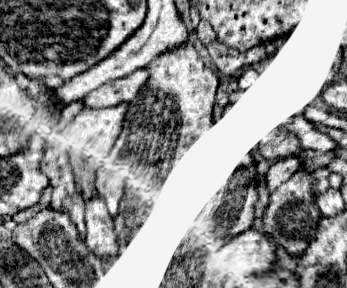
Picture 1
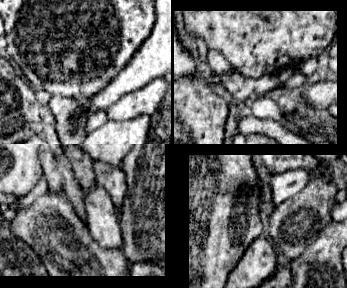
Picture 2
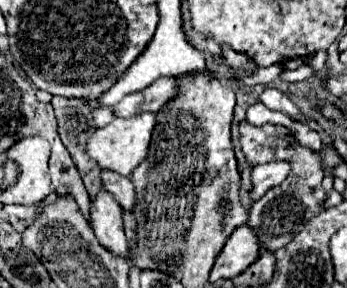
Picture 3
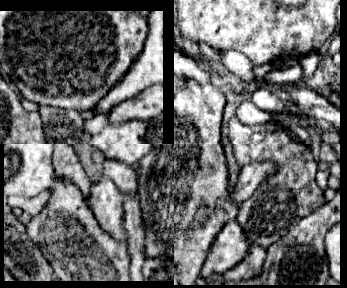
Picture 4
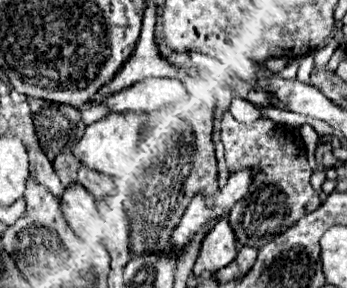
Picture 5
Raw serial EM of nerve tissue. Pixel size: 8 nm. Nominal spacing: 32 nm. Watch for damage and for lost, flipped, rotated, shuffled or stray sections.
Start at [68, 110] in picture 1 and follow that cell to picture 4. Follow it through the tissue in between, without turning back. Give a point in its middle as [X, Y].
[94, 123]

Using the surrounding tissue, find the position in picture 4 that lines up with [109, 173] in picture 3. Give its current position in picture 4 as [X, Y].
[112, 165]

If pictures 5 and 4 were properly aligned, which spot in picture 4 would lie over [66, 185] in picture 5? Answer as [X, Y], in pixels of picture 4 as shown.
[90, 173]

